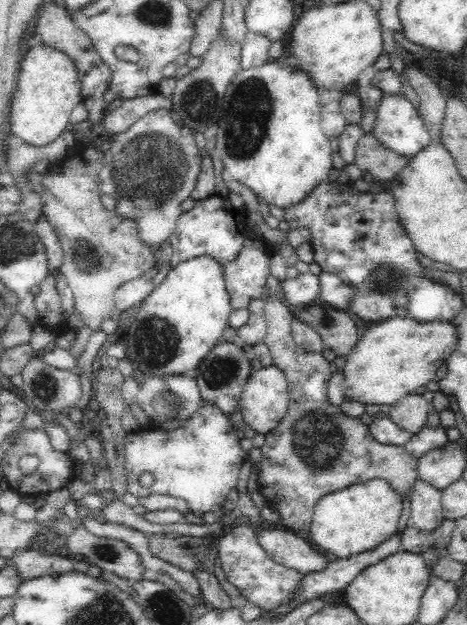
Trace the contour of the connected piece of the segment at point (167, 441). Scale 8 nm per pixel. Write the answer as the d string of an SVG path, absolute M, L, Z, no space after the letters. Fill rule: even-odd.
M202 400L200 408L183 426L173 431L141 428L128 433L124 448L127 492L139 498L158 493L185 499L190 511L199 513L219 511L223 507L227 494L237 486L246 454L228 415L217 404L207 400ZM146 472L155 478L151 487L143 487L138 483L141 475Z

